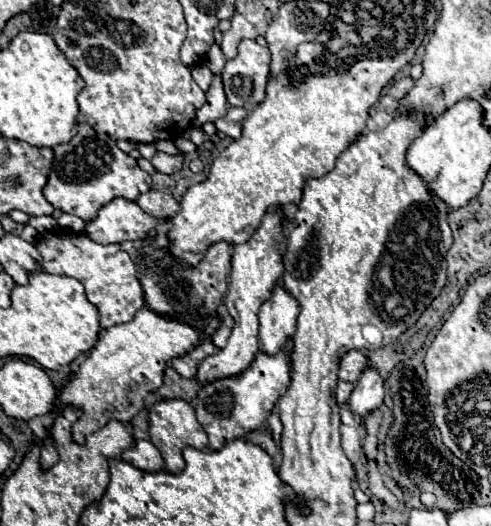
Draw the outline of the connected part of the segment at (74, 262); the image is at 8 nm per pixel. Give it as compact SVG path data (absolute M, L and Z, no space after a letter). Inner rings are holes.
M59 228L55 232L47 233L41 236L37 244L42 257L42 267L51 274L69 274L85 286L89 302L99 308L101 328L133 320L135 312L145 306L145 300L143 300L143 288L135 276L137 266L131 260L131 256L123 252L119 244L99 244L87 238L83 232L71 232ZM63 234L83 234L83 236L63 236Z

